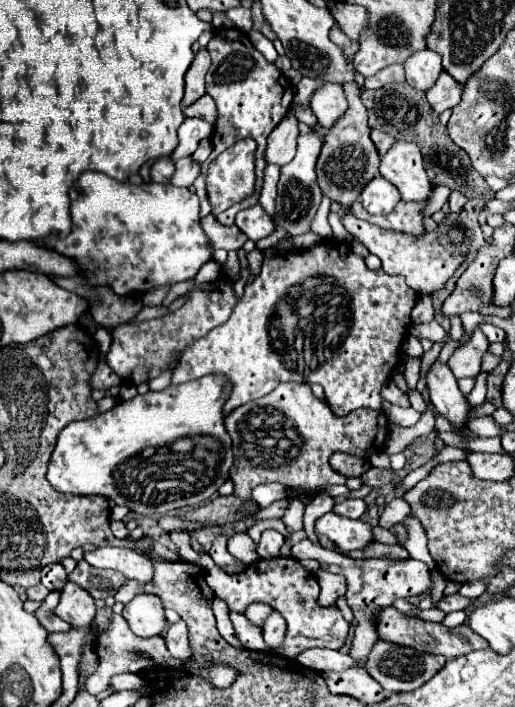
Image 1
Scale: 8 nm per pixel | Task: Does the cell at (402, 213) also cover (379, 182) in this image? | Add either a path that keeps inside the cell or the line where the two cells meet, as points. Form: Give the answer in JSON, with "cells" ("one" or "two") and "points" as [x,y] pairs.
{"cells":"two","points":[[359,200],[369,214],[385,216],[385,214],[390,214],[402,199]]}

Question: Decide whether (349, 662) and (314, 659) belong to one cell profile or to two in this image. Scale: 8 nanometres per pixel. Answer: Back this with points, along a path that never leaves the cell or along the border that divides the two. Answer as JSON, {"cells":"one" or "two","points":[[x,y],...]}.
{"cells":"one","points":[[331,657]]}

